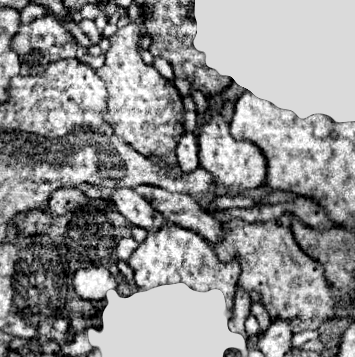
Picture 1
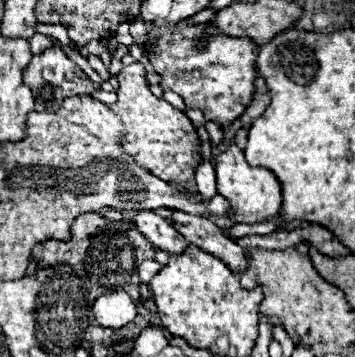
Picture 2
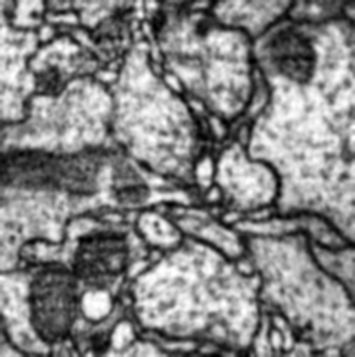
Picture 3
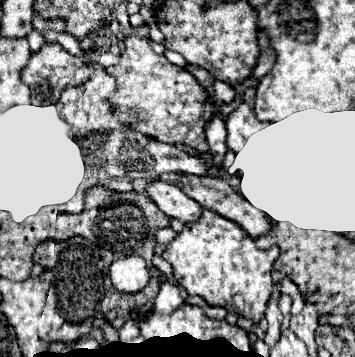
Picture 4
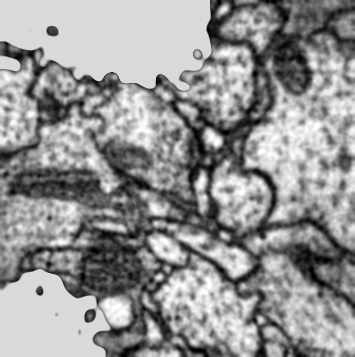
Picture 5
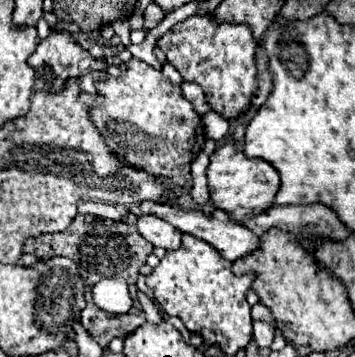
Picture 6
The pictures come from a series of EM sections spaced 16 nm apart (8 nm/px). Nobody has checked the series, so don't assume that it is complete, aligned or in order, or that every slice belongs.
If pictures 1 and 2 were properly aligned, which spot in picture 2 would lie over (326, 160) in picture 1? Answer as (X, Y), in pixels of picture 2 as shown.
(341, 182)

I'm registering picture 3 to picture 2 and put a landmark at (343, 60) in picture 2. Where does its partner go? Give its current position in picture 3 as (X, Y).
(337, 51)

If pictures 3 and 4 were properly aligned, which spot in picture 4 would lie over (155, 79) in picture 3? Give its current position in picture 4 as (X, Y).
(158, 59)

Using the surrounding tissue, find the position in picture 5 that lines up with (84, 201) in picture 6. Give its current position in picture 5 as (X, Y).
(90, 219)

